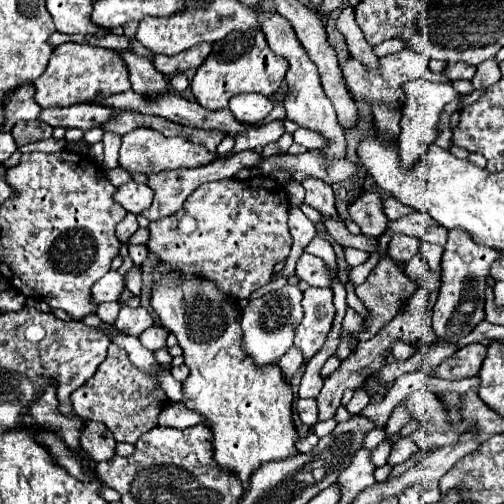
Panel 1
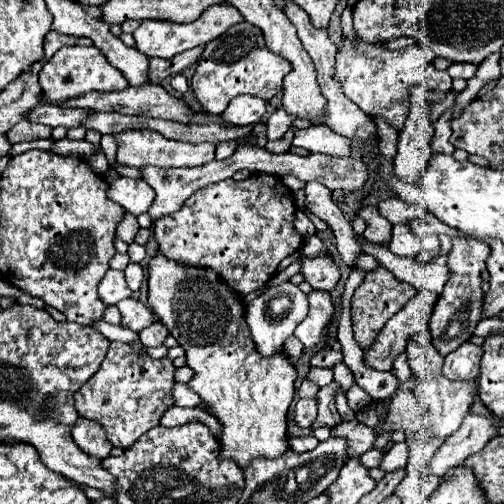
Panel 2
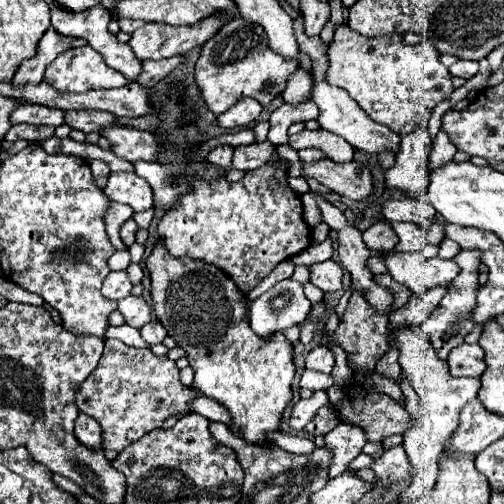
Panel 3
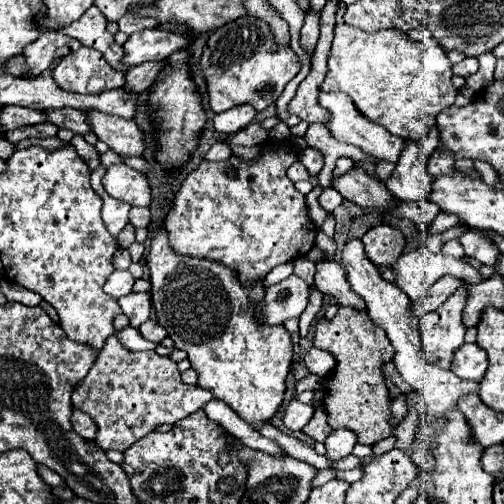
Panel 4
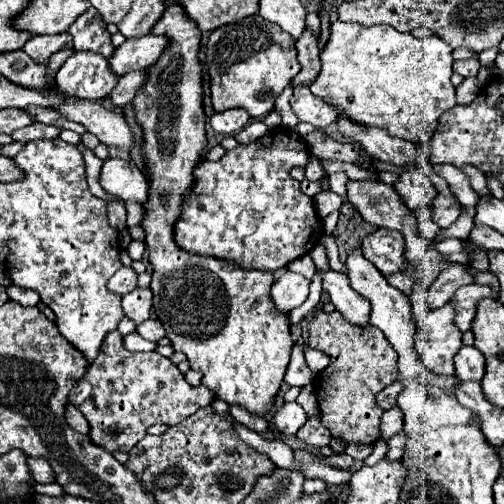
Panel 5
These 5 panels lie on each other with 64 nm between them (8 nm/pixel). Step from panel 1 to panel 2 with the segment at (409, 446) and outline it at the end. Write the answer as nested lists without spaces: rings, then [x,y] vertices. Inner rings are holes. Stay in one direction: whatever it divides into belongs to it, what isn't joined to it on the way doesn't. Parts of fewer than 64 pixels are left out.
[[[396,442],[384,456],[380,468],[384,472],[392,472],[392,470],[398,470],[398,468],[404,468],[408,462],[408,444],[406,442]]]

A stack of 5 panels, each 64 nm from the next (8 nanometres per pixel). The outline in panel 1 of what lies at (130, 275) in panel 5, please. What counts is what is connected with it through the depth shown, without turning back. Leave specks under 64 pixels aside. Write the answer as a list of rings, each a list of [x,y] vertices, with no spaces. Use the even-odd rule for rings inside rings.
[[[110,270],[106,276],[94,282],[92,286],[92,304],[102,304],[110,300],[118,300],[124,288],[124,280],[116,270]]]

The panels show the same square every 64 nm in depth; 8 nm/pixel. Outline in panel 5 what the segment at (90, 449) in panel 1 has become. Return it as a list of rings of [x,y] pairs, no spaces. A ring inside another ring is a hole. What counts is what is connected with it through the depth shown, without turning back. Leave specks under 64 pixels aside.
[[[70,404],[70,406],[66,408],[66,420],[68,420],[68,426],[70,426],[70,428],[74,428],[76,432],[88,436],[88,432],[90,432],[90,424],[88,424],[86,416],[84,416],[76,406]]]

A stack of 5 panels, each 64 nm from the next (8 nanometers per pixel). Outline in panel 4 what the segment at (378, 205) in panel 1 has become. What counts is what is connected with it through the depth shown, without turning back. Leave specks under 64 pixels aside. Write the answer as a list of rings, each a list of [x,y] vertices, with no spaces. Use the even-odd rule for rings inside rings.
[[[388,224],[370,228],[362,236],[362,242],[366,246],[366,256],[374,264],[384,264],[384,266],[390,266],[402,254],[404,244],[406,244],[402,232]]]

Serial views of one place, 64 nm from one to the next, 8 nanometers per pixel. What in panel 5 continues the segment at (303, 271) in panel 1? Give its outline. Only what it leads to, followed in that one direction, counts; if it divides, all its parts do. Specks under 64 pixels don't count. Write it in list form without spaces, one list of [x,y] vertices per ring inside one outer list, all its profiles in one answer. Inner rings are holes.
[[[336,270],[322,272],[322,290],[330,294],[332,304],[336,306],[338,312],[342,312],[342,316],[346,316],[348,322],[358,326],[368,324],[370,302],[348,284],[348,276],[344,272]]]

